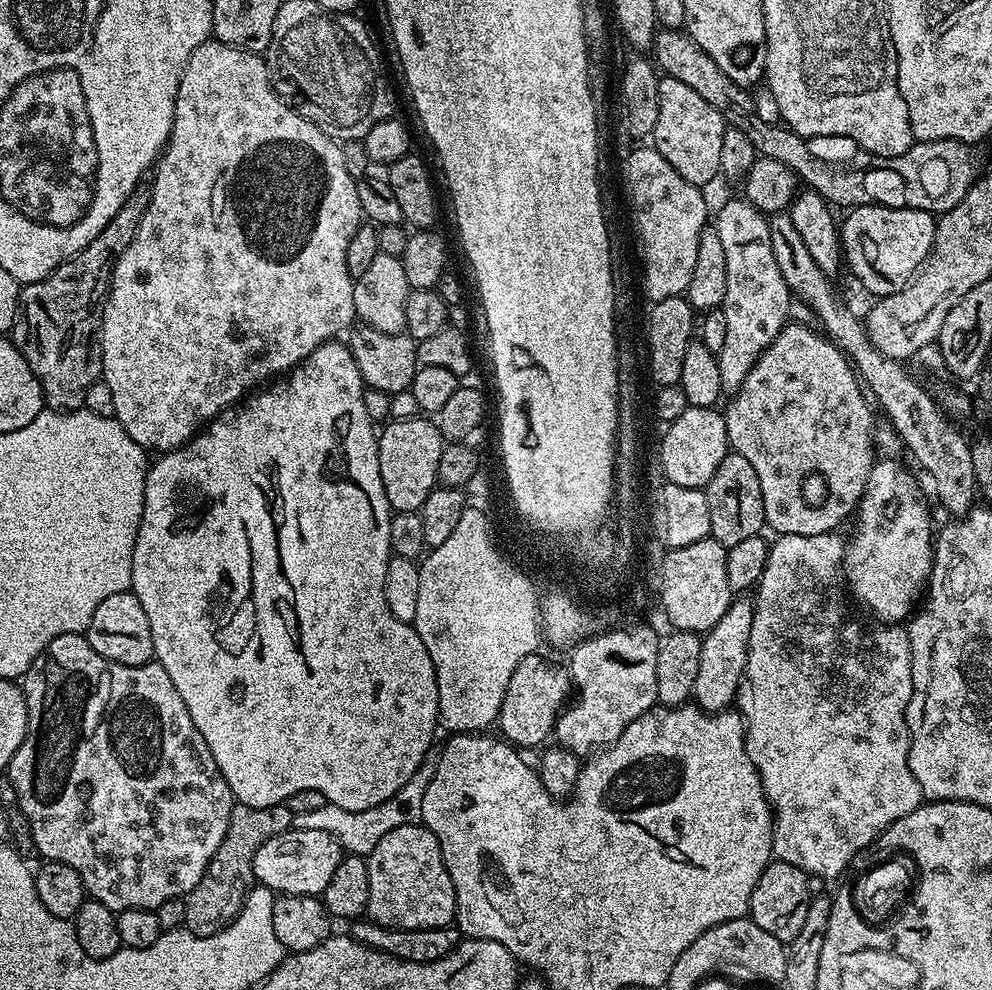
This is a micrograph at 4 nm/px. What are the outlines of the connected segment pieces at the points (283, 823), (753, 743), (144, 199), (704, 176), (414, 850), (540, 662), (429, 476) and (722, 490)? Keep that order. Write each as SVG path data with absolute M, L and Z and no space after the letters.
M281 802L274 806L246 806L233 803L230 814L230 826L226 826L226 838L222 838L222 846L210 858L198 886L190 890L184 905L183 927L196 936L213 936L228 925L244 907L244 900L254 886L254 854L258 854L258 846L262 842L270 842L278 834L287 832L292 827L293 814L287 803Z
M835 531L813 536L777 535L776 541L771 541L765 569L762 570L760 581L754 588L756 594L752 600L754 622L750 622L750 646L746 658L746 670L738 693L738 711L744 718L744 745L750 754L750 762L754 762L754 766L760 771L764 795L768 797L774 813L773 857L782 862L790 862L790 866L798 866L798 870L807 872L809 877L821 876L824 880L838 879L843 874L844 867L860 851L870 849L891 824L898 822L898 818L906 818L906 814L910 814L922 803L918 778L914 778L908 761L912 741L908 737L906 722L906 710L912 693L912 655L908 630L900 624L879 622L863 624L852 613L853 605L850 603L850 596L846 591L842 575L846 544L836 535Z
M141 182L130 190L118 214L110 218L106 230L90 242L77 256L59 264L37 284L26 284L20 289L18 319L14 325L14 343L26 358L30 370L38 378L44 391L44 403L57 412L75 412L84 407L86 390L102 376L98 333L100 319L112 288L112 275L118 258L130 246L152 197L151 187Z
M660 76L658 86L658 122L654 126L651 143L682 174L686 182L705 186L712 179L720 176L720 159L722 158L722 134L725 130L724 116L701 98L693 88L678 82L678 78Z
M423 823L390 830L367 857L370 898L367 915L383 928L447 928L456 919L456 895L438 838Z
M536 652L527 655L515 667L500 707L498 728L502 730L501 735L518 748L536 748L551 737L556 720L572 692L571 675L567 669L540 655Z
M428 418L392 420L385 423L383 428L378 436L376 449L388 505L393 513L419 512L433 488L437 487L438 462L446 446L445 441L435 423Z
M730 450L724 455L704 493L706 502L710 502L711 539L717 540L724 548L730 549L738 542L754 538L765 531L762 486L758 482L758 474L754 474L754 466L750 466L742 454Z

